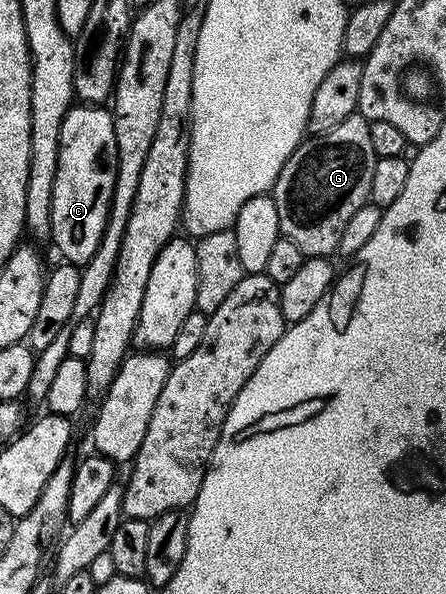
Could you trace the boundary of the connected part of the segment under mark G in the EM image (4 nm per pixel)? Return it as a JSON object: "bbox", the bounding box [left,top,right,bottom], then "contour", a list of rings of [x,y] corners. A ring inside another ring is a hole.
{"bbox":[272,114,378,258],"contour":[[[361,114],[344,118],[340,126],[332,126],[323,136],[303,139],[284,162],[272,189],[282,235],[296,242],[308,258],[333,257],[344,226],[370,199],[372,170],[378,157],[372,150],[370,121]]]}

